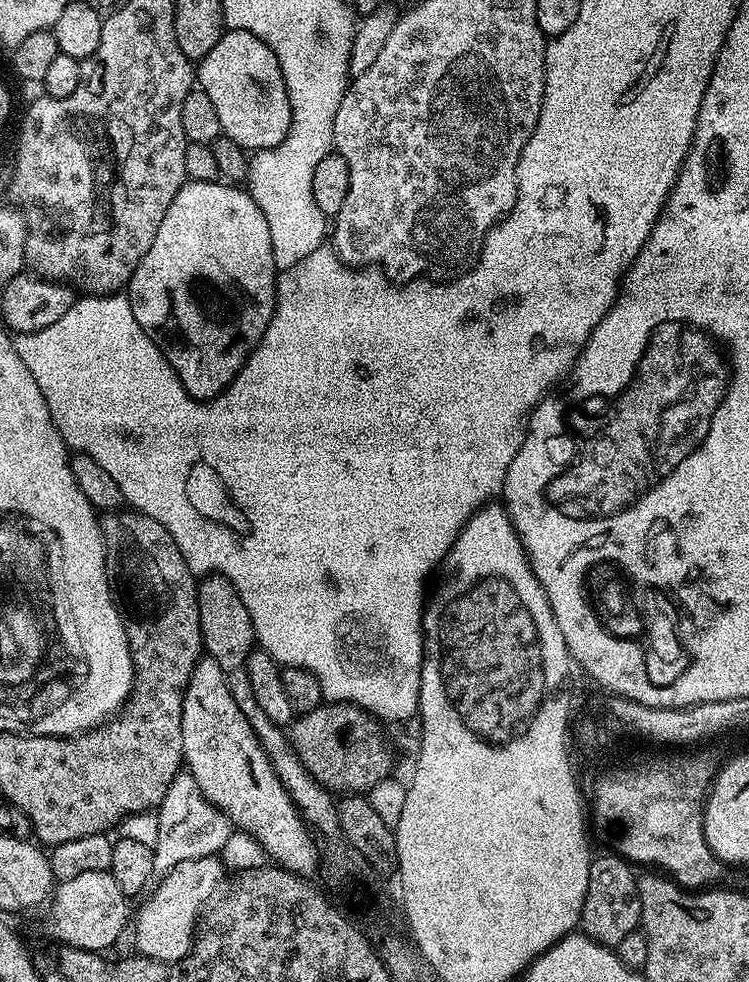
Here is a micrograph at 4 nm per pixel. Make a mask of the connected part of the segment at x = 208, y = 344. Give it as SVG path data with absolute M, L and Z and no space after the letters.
M188 180L178 190L178 194L174 194L174 202L170 202L170 210L166 210L166 218L162 218L162 226L158 226L158 234L154 234L150 250L146 250L142 262L138 262L134 274L128 279L126 295L130 302L130 310L134 310L134 318L138 318L138 326L142 326L142 330L146 330L148 337L158 345L166 362L170 362L174 374L178 374L182 386L195 400L205 401L222 395L228 389L230 382L236 377L237 370L256 349L266 326L270 326L270 318L276 309L277 279L278 269L274 262L274 250L270 246L270 226L266 226L266 218L262 210L258 210L251 194L243 187L233 186L228 182Z

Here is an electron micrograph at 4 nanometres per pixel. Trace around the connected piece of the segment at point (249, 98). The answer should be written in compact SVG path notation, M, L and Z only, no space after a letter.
M242 30L225 31L214 48L198 61L198 88L206 94L206 98L210 98L210 102L214 102L214 114L218 114L221 133L230 137L238 147L245 150L276 148L282 138L286 138L292 115L282 70L274 50L270 50L270 46L254 34Z

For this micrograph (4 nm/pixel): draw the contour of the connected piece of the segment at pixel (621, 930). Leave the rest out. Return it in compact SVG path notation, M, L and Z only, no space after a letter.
M619 854L599 856L593 859L590 866L590 882L586 898L582 902L579 931L589 936L594 942L605 946L614 946L626 938L626 934L640 928L640 895L636 889L637 873L633 865Z

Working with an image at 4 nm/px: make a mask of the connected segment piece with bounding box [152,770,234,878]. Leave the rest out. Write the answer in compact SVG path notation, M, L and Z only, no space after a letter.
M181 770L170 782L170 790L166 790L166 798L162 798L156 812L158 820L158 840L152 857L154 858L154 873L162 878L178 862L190 862L194 858L216 856L224 848L232 836L234 825L221 808L215 806L204 797L198 782L187 770Z

